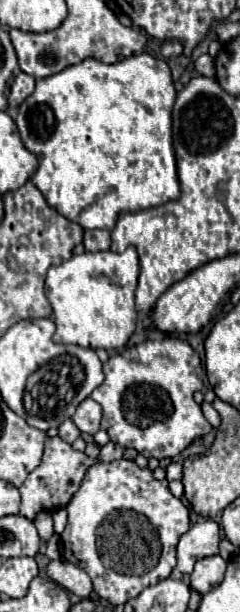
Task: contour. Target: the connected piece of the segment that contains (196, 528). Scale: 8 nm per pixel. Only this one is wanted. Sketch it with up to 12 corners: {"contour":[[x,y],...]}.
{"contour":[[193,523],[179,537],[177,569],[191,573],[195,561],[219,553],[219,525]]}

